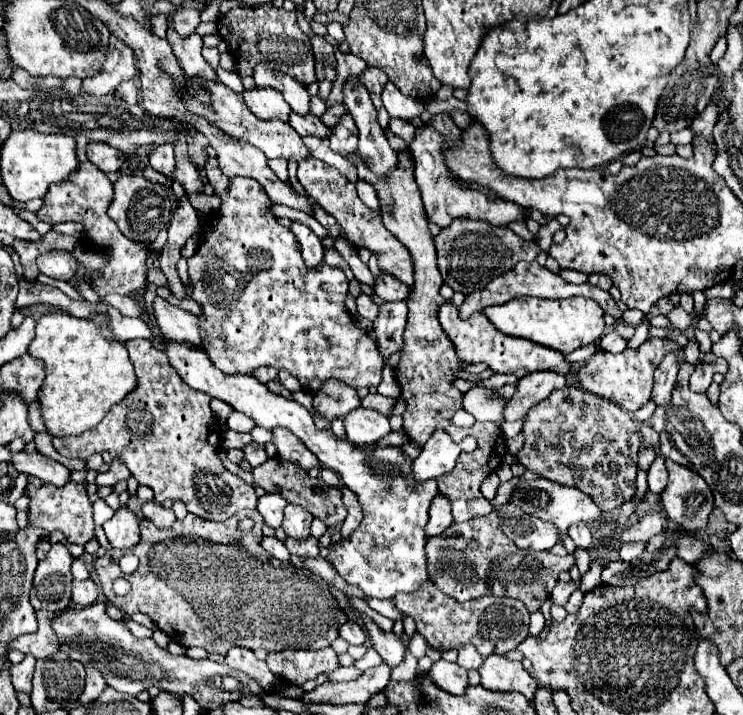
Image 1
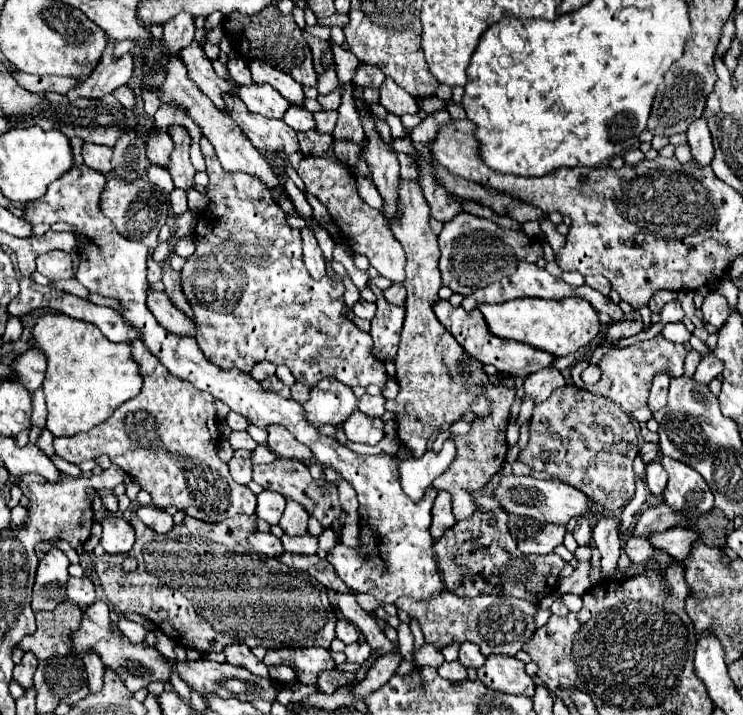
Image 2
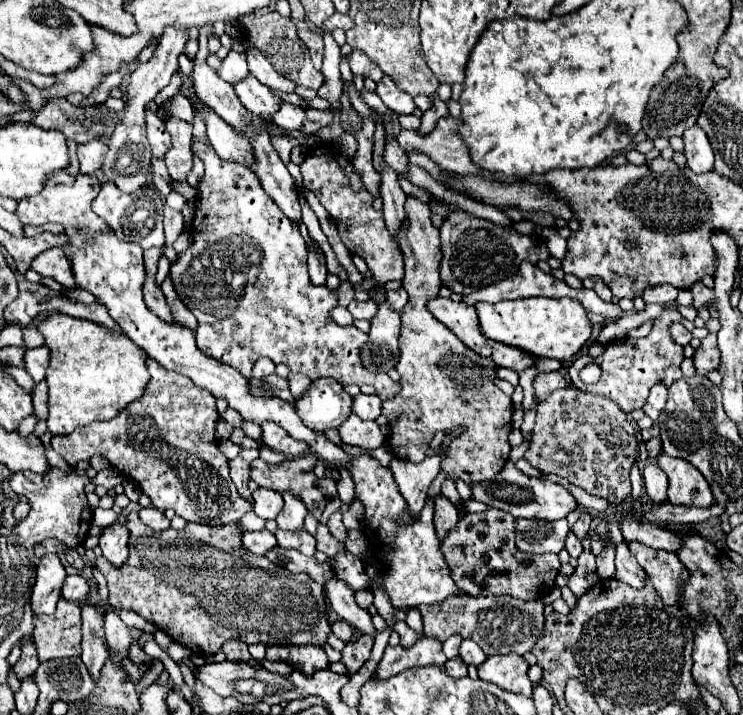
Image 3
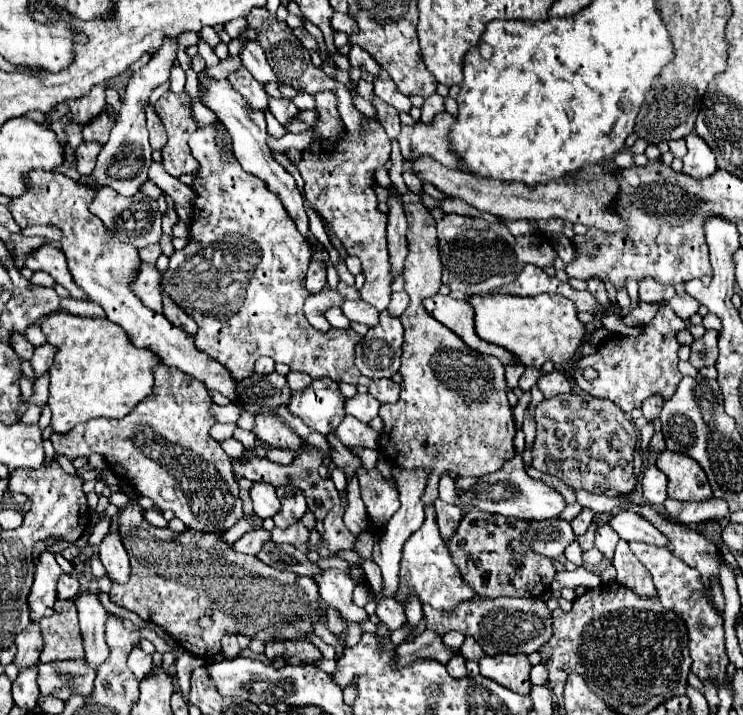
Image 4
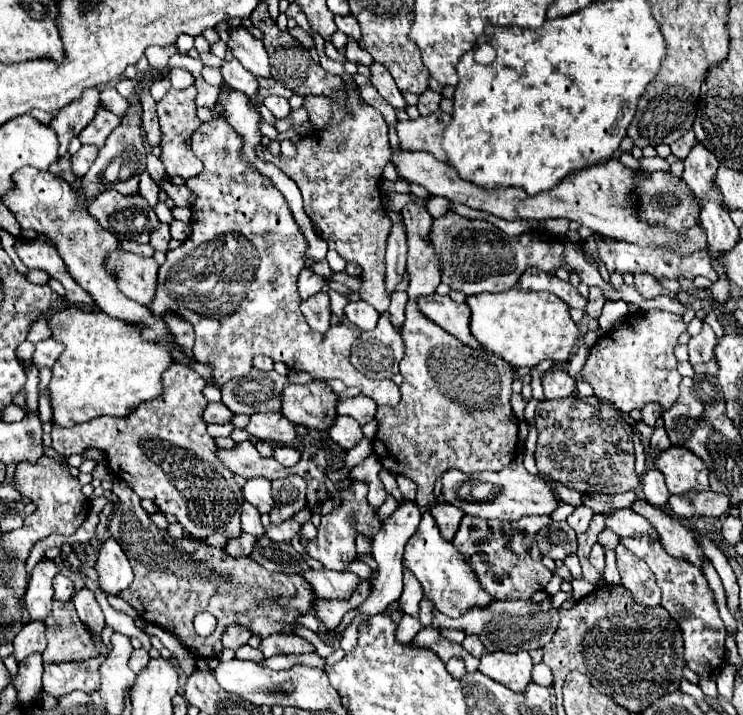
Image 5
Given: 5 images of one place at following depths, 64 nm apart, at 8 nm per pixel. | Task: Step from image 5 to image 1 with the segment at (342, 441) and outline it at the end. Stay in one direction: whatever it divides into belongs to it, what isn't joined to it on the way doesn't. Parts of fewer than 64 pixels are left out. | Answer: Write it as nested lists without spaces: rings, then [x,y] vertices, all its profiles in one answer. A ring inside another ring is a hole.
[[[356,408],[344,418],[346,436],[356,444],[374,444],[386,434],[392,432],[388,416],[380,416],[380,412],[372,412],[370,408]]]

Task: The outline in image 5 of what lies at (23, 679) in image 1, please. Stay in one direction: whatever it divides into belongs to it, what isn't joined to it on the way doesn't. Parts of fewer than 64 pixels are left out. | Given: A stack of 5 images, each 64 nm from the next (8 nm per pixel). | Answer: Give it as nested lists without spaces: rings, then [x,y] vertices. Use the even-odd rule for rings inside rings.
[[[36,620],[36,622],[28,622],[20,634],[14,638],[14,660],[20,664],[24,662],[30,654],[34,652],[44,652],[46,648],[46,638],[44,638],[44,622]]]

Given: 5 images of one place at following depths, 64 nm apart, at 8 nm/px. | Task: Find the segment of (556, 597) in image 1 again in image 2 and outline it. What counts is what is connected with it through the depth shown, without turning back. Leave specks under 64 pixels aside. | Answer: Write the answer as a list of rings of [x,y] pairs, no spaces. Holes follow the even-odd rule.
[[[578,564],[578,568],[574,570],[572,576],[568,578],[560,578],[558,582],[558,588],[556,588],[556,594],[558,598],[562,598],[564,594],[578,594],[582,596],[592,584],[588,580],[588,572],[590,572],[590,564]]]

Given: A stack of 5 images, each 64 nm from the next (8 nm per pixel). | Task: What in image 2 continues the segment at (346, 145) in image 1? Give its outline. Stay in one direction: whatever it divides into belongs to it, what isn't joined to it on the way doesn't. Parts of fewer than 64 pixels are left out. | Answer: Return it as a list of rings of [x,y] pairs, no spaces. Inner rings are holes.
[[[346,84],[344,86],[344,94],[342,94],[342,104],[338,108],[338,122],[336,122],[336,128],[332,132],[332,138],[334,140],[348,140],[348,142],[354,142],[354,144],[362,144],[364,132],[362,132],[360,120],[356,116],[358,112],[356,112],[356,106],[352,102],[350,90],[352,90],[352,84]]]

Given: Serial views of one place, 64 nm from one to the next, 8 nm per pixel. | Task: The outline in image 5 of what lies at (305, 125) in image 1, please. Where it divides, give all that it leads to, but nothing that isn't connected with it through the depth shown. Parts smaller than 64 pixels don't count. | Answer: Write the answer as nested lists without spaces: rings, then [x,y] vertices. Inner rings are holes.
[[[268,96],[264,100],[264,106],[276,116],[276,118],[282,118],[282,116],[288,116],[290,114],[290,104],[286,98],[280,98],[280,96]]]

